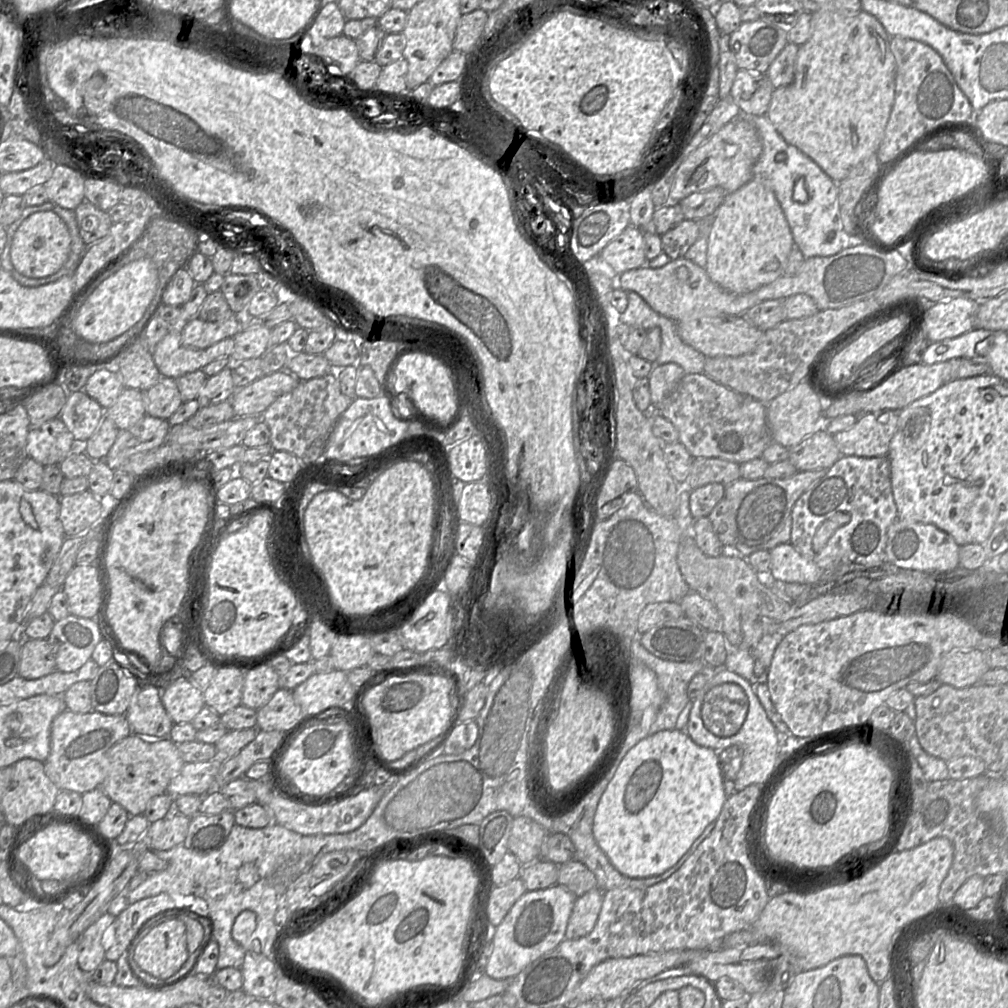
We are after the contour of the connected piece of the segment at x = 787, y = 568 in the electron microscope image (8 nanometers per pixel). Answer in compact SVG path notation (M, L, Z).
M790 543L779 544L770 550L770 553L771 578L775 580L800 584L814 584L825 573L825 569L820 568L813 559L804 557Z

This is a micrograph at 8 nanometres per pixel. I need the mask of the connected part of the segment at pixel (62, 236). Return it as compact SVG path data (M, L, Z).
M53 210L35 212L18 227L11 245L11 260L18 272L30 278L56 273L70 254L71 236L66 223Z

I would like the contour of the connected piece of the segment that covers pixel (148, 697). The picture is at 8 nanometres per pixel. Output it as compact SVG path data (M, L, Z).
M139 689L131 701L125 717L130 734L147 739L169 738L173 722L161 700L161 689Z

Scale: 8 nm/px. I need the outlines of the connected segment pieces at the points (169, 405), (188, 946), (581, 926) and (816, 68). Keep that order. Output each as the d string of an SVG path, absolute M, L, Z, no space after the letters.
M173 378L161 379L144 393L146 415L169 420L183 403L176 381Z
M173 910L169 915L135 938L127 953L126 963L132 975L147 982L157 982L174 974L189 953L204 940L209 919L190 910Z
M592 888L578 897L568 920L565 939L579 939L588 935L595 927L604 899L604 892Z
M863 10L854 16L845 16L833 11L811 13L811 35L808 41L799 47L794 80L791 84L773 91L770 106L766 113L767 118L788 144L797 147L810 157L836 183L846 178L852 168L862 160L876 154L883 140L895 99L896 61L890 50L890 38L891 36L888 35L877 18Z

